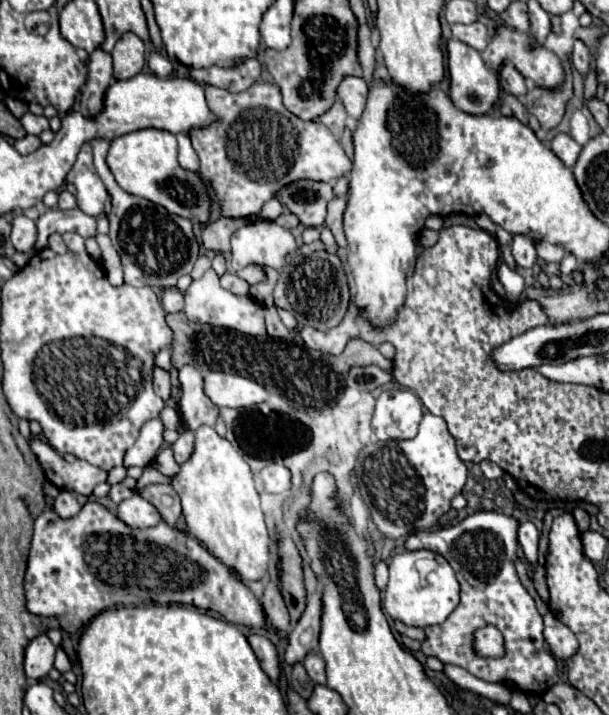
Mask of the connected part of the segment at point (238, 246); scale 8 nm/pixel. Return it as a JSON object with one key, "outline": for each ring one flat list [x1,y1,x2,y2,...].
{"outline":[[256,220,240,226,232,234,230,242,232,272,238,272,248,264,280,270,286,264,286,256,300,250,300,244,296,242,290,230,268,220]]}

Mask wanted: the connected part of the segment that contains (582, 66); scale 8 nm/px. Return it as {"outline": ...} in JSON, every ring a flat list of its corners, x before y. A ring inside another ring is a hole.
{"outline":[[576,40,576,42,574,42,572,64,574,64,574,68,576,68,582,76,586,76,586,74,588,74,588,70,590,70,590,64,588,64,588,48,586,48,580,40]]}

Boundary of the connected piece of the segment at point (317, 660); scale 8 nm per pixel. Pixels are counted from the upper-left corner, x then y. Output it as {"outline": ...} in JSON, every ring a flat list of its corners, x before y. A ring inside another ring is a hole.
{"outline":[[310,652,310,654,304,658,302,664,306,666,308,676,310,676,316,684,326,684,326,662,324,662,324,658,322,658,320,654]]}

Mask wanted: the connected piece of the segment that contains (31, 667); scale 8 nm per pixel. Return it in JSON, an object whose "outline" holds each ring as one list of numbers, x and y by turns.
{"outline":[[46,634,36,636,26,648,26,660,24,660,26,676,34,680,46,678,54,666,54,652,56,652,56,646,50,642]]}

